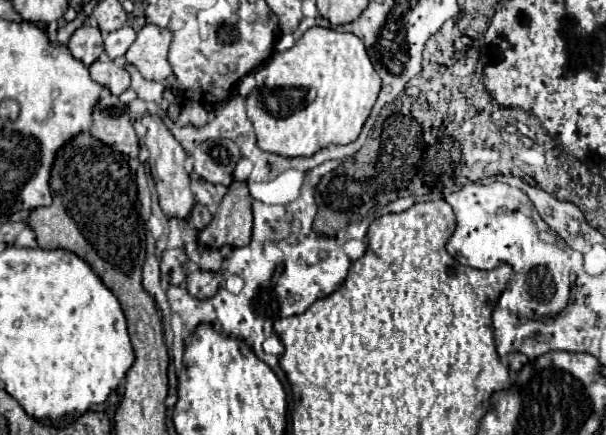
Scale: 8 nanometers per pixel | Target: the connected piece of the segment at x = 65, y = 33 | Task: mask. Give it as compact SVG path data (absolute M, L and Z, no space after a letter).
M77 16L73 22L69 22L65 28L57 28L57 26L47 26L47 24L37 24L41 28L47 28L49 30L49 36L53 42L59 42L59 44L67 44L69 36L83 24L83 16Z

